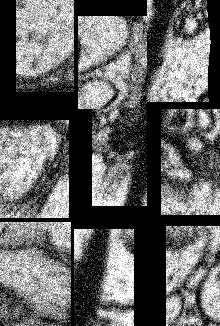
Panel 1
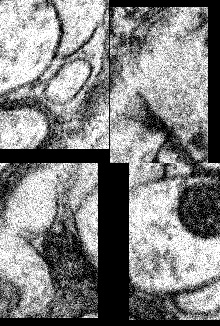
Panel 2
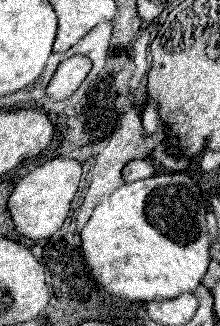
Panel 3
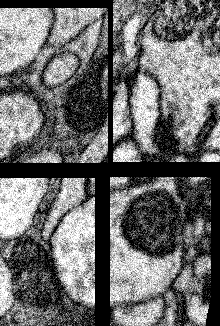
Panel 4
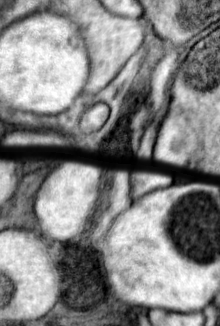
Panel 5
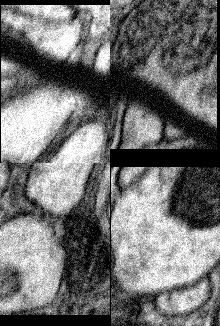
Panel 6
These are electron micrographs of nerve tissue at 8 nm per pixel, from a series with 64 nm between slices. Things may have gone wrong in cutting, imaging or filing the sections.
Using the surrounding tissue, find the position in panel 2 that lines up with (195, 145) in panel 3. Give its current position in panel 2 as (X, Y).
(198, 154)

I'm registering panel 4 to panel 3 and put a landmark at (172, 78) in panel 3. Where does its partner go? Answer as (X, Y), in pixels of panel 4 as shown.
(165, 66)

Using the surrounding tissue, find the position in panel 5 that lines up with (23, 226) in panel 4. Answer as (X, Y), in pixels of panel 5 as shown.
(68, 231)

